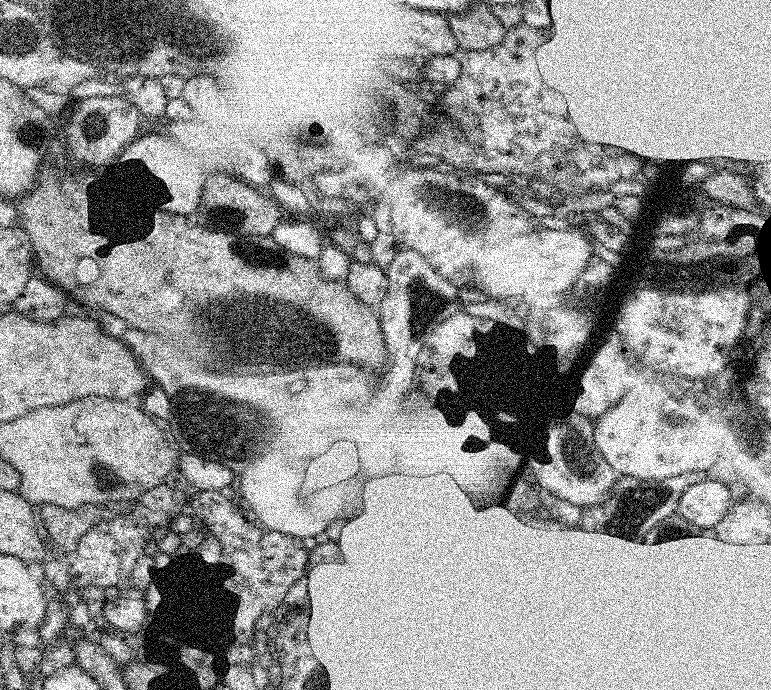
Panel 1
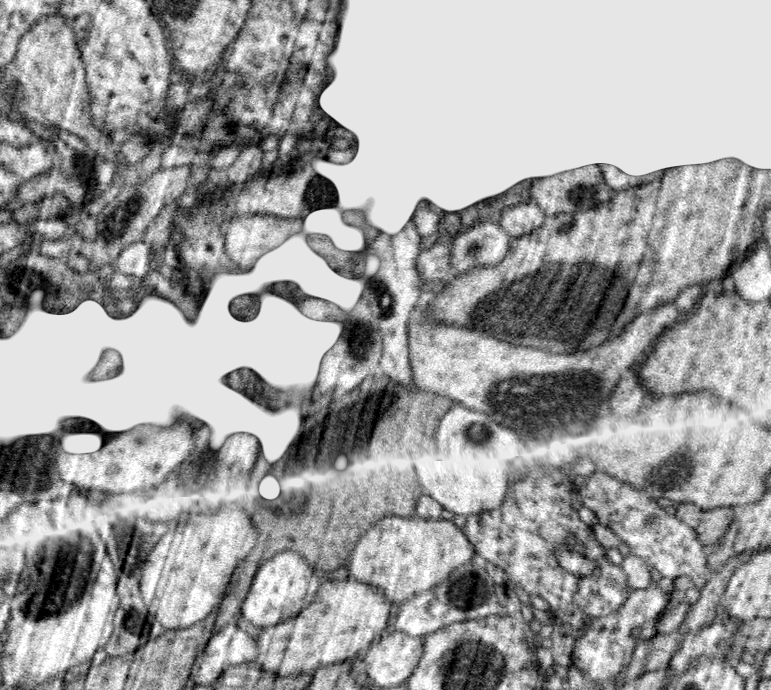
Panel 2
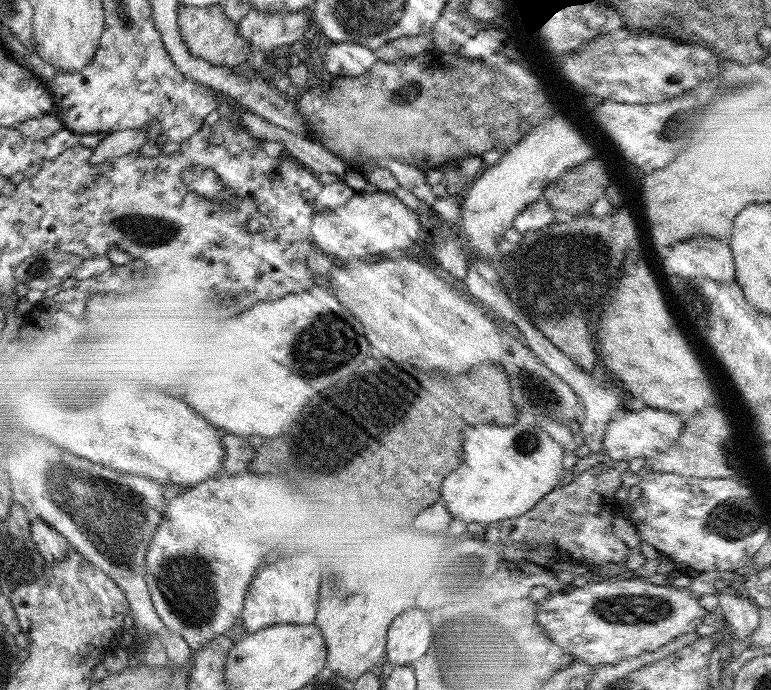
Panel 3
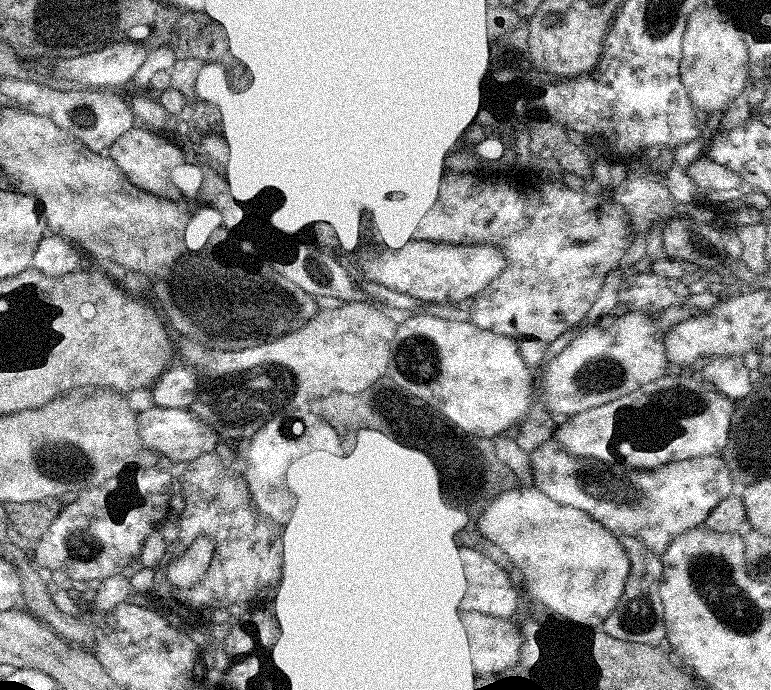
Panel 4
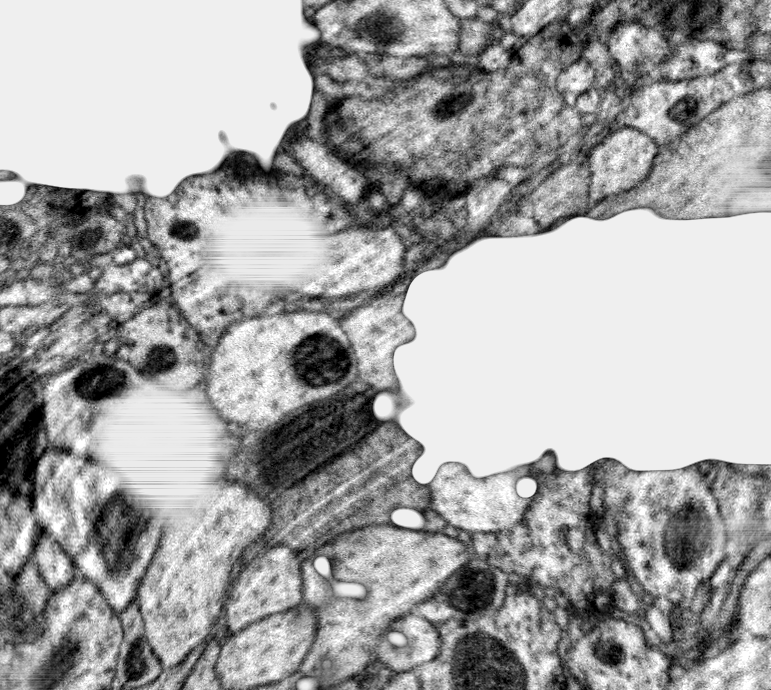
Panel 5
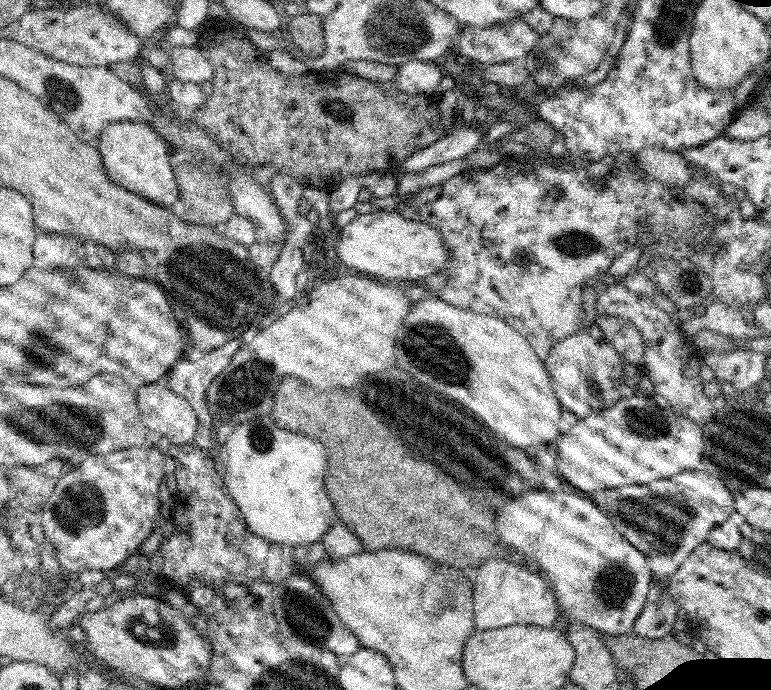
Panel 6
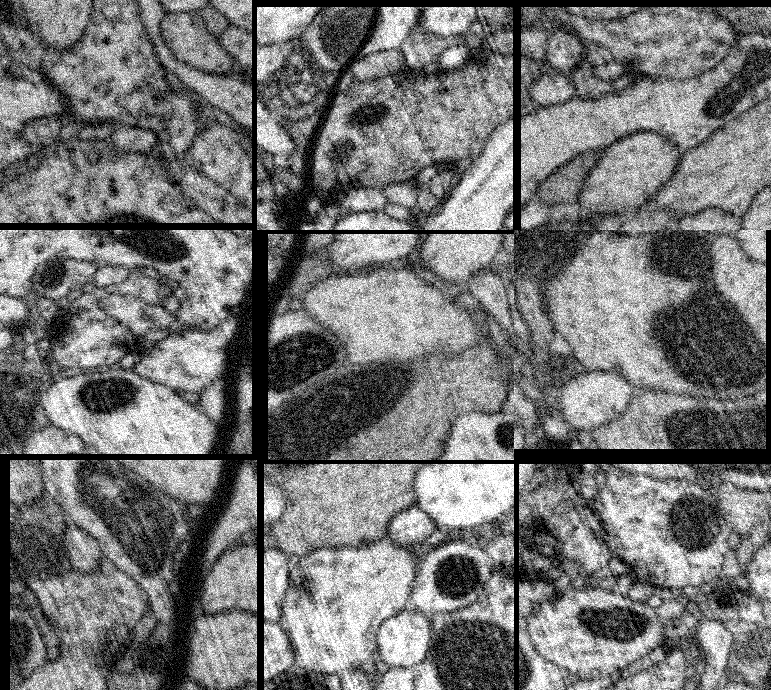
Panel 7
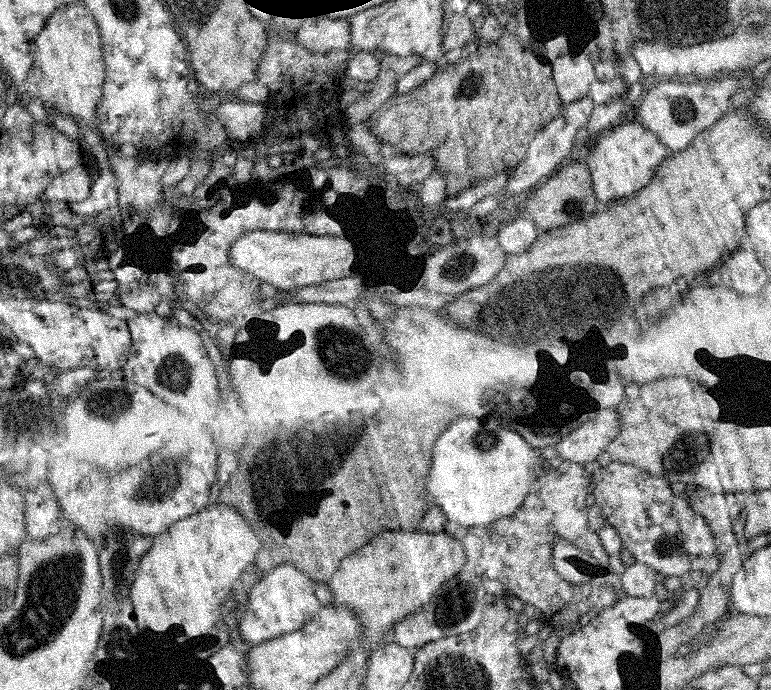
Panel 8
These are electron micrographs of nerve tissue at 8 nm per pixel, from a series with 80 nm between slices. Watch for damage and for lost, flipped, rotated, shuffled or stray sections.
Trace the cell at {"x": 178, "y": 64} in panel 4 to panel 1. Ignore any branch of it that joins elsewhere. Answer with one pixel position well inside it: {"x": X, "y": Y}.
{"x": 204, "y": 94}

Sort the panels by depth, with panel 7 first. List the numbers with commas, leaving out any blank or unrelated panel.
7, 3, 6, 5, 4, 8, 2, 1

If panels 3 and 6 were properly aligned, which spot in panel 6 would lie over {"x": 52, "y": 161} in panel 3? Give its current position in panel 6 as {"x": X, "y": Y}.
{"x": 716, "y": 171}

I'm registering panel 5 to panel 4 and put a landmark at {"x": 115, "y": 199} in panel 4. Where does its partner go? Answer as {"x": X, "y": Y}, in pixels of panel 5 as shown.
{"x": 653, "y": 196}

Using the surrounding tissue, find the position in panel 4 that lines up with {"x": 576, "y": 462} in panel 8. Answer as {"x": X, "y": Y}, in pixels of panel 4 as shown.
{"x": 196, "y": 463}

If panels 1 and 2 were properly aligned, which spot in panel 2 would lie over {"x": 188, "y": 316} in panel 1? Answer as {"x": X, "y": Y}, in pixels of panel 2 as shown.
{"x": 617, "y": 295}

